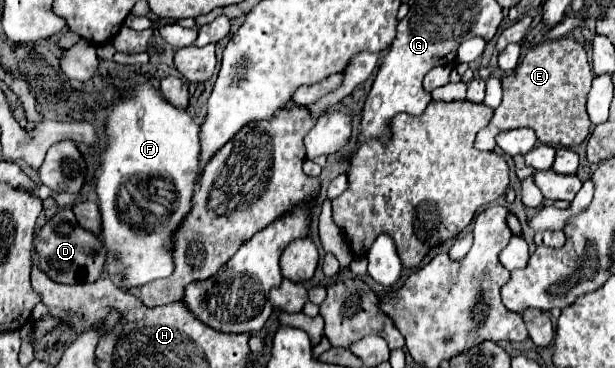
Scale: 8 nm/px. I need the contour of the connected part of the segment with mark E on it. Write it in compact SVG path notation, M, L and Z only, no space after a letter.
M560 38L530 46L514 72L502 78L502 104L494 110L490 124L478 132L474 146L478 150L494 150L494 138L498 132L522 126L532 128L542 144L566 148L582 144L590 132L590 120L586 118L586 94L592 78L594 74L588 64L586 50L574 38Z

